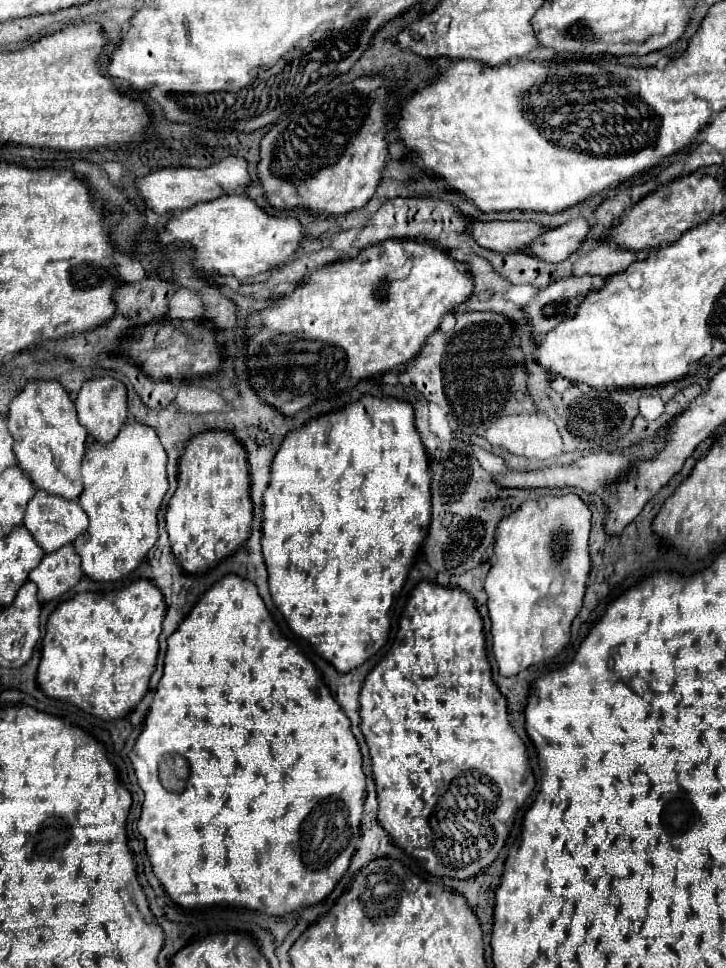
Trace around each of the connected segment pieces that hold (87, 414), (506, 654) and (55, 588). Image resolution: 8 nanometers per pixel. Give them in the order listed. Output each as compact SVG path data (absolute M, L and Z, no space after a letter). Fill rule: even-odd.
M98 377L98 379L86 381L74 403L76 403L76 409L78 409L80 423L86 427L92 441L98 441L98 443L110 443L118 435L124 421L128 419L126 387L124 387L122 381L112 379L112 377Z
M546 495L540 499L524 501L518 511L504 517L498 525L498 537L494 543L496 563L486 577L488 609L492 621L494 637L494 657L502 677L514 677L520 671L556 657L564 651L570 641L570 627L578 611L582 609L582 599L586 591L586 579L590 573L588 555L588 533L590 533L590 509L586 503L574 495Z
M72 543L54 553L46 553L36 569L30 571L30 581L38 587L38 601L48 603L68 593L82 579L80 557Z

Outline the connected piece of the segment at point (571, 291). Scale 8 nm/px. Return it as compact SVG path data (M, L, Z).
M582 275L582 277L564 277L548 283L538 295L524 305L524 313L532 325L532 335L542 337L564 319L576 315L576 309L584 295L592 289L604 285L604 277L598 275Z

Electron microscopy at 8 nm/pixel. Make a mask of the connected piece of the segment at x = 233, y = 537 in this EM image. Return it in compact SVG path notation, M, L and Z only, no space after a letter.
M228 431L198 433L186 443L178 469L178 489L166 509L174 557L186 573L204 575L246 543L250 523L252 499L244 445Z

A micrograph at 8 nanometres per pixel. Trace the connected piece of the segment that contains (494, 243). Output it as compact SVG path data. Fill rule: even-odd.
M474 221L468 225L468 233L480 247L498 253L522 251L544 231L532 221Z

